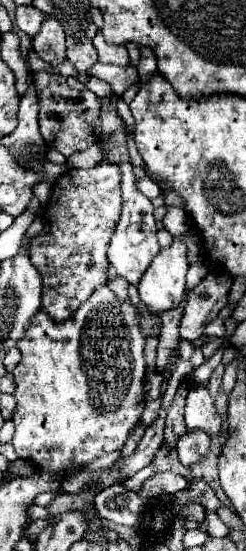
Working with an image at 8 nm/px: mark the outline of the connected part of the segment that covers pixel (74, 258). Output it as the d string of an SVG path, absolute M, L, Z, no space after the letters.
M106 156L94 168L72 168L64 172L52 186L52 196L44 208L42 222L44 230L30 240L30 260L42 276L42 306L40 310L46 312L54 322L68 320L78 306L82 306L96 288L108 284L108 242L114 234L118 216L120 216L120 166L112 164Z

